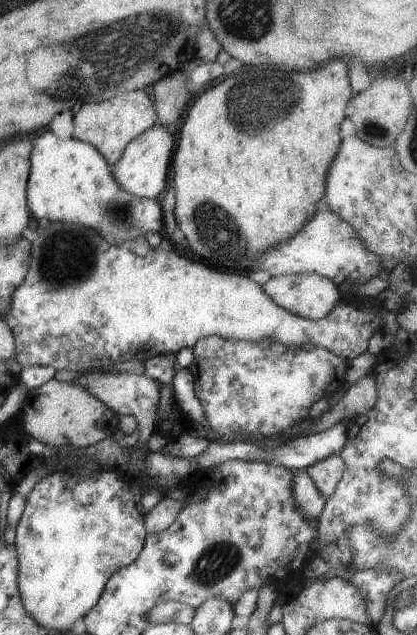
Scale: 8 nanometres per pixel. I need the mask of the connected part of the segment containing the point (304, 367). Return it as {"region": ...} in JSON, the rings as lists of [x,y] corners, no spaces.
{"region":[[[219,336],[202,337],[192,347],[194,363],[194,392],[204,409],[206,422],[217,435],[261,433],[263,436],[281,434],[310,418],[309,409],[326,396],[333,397],[347,385],[345,373],[349,362],[331,353],[325,346],[271,343],[269,338],[259,341],[234,342]]]}

